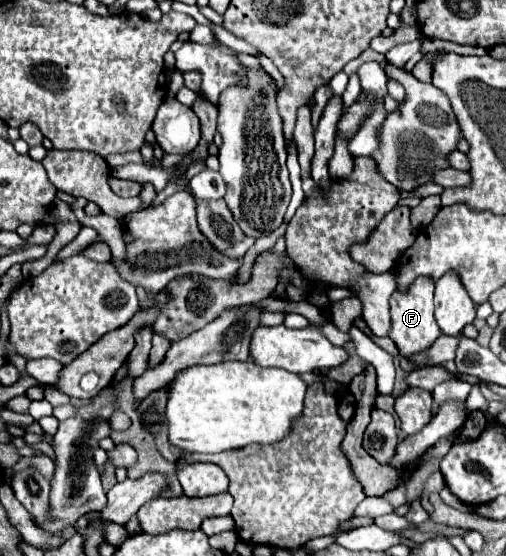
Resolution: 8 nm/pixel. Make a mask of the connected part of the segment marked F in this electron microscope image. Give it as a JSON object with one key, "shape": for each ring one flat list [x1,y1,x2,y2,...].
{"shape":[[415,280,409,292,395,292,391,296,391,332,389,338,395,342,399,356,411,358,419,352,431,348,431,344,441,336,433,316,433,288,431,280]]}

